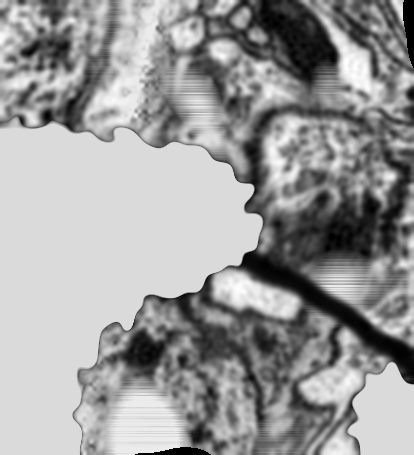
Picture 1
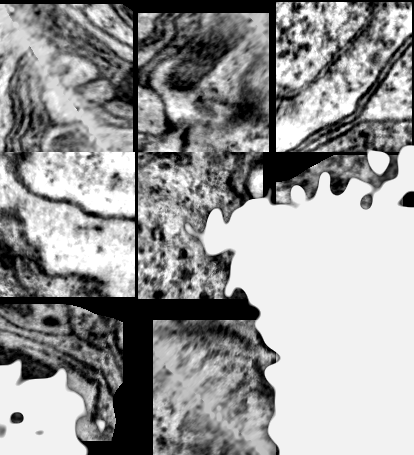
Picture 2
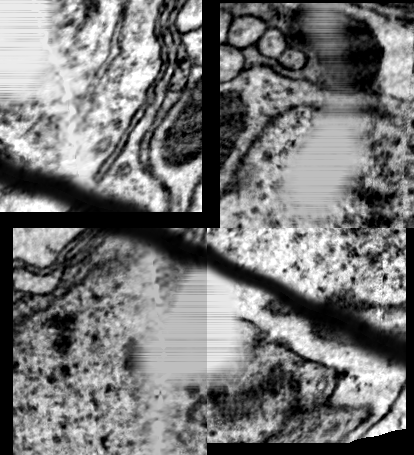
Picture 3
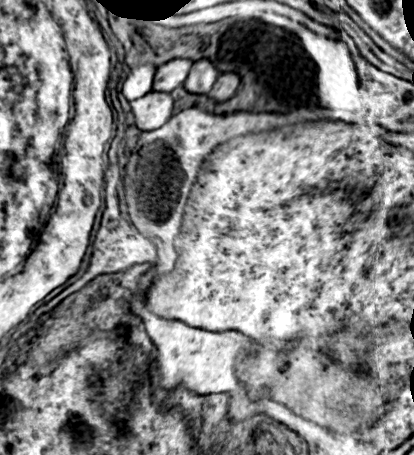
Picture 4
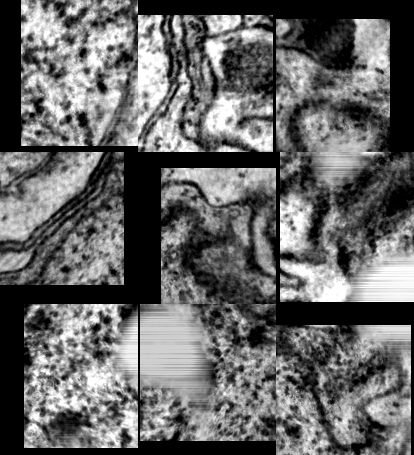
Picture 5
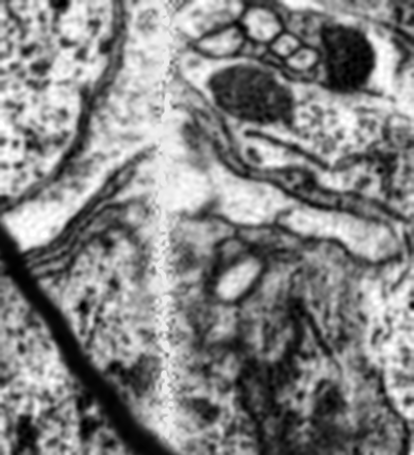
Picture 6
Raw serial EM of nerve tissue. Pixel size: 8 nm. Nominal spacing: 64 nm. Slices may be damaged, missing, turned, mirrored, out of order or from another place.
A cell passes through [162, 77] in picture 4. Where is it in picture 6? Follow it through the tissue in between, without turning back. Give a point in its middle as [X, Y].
[261, 24]

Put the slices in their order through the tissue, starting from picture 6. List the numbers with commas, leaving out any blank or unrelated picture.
6, 5, 1, 2, 3, 4

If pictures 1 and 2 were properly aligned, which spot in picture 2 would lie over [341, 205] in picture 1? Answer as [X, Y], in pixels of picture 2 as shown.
[222, 454]

